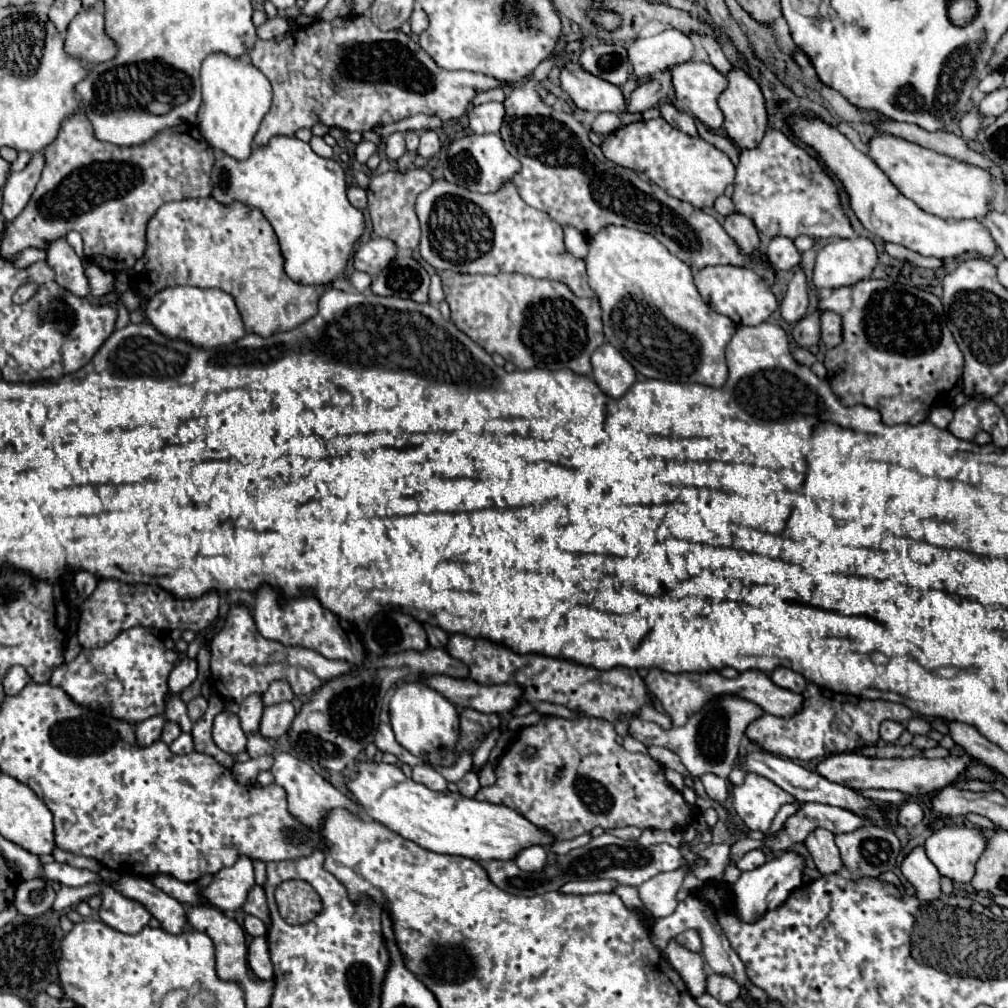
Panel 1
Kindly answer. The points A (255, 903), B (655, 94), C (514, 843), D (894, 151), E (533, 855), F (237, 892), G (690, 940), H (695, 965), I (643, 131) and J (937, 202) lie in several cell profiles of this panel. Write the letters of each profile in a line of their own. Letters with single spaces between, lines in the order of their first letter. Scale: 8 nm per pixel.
A
B
C
D J
E
F
G
H
I

